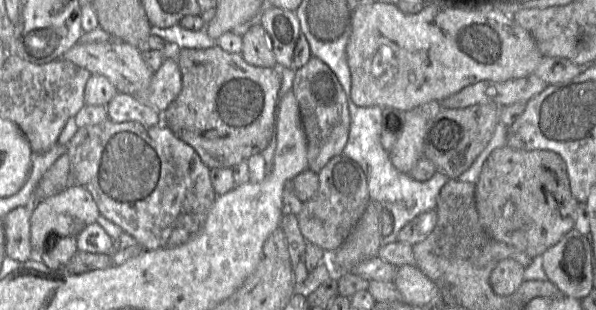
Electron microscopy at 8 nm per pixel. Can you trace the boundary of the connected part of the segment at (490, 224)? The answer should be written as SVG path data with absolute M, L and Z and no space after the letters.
M507 145L497 148L484 162L475 183L475 203L480 223L496 241L511 245L534 258L554 246L572 230L579 202L573 197L566 165L560 155L549 150L519 150Z

